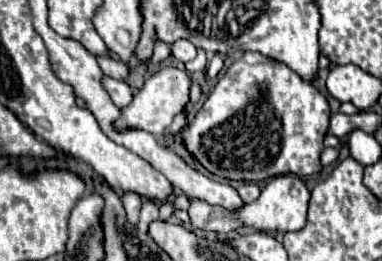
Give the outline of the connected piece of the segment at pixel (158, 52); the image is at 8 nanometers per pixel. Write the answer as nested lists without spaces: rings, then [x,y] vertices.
[[[155,40],[155,48],[153,48],[153,56],[151,56],[151,62],[161,62],[165,60],[167,56],[171,56],[171,46],[161,42],[161,40]]]

